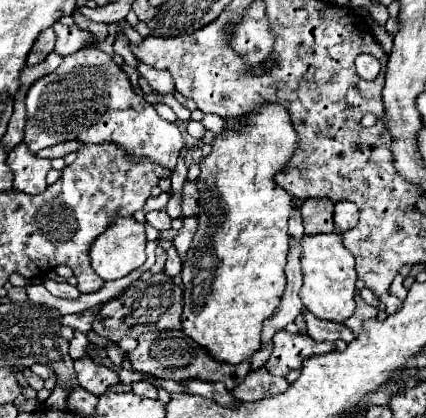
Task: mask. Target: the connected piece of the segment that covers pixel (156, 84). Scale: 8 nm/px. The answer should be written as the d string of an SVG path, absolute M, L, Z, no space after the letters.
M137 62L137 72L139 76L143 76L149 86L157 92L163 92L163 94L171 94L175 90L175 84L171 82L171 74L167 74L165 70L155 70L151 66L147 66L145 62Z

